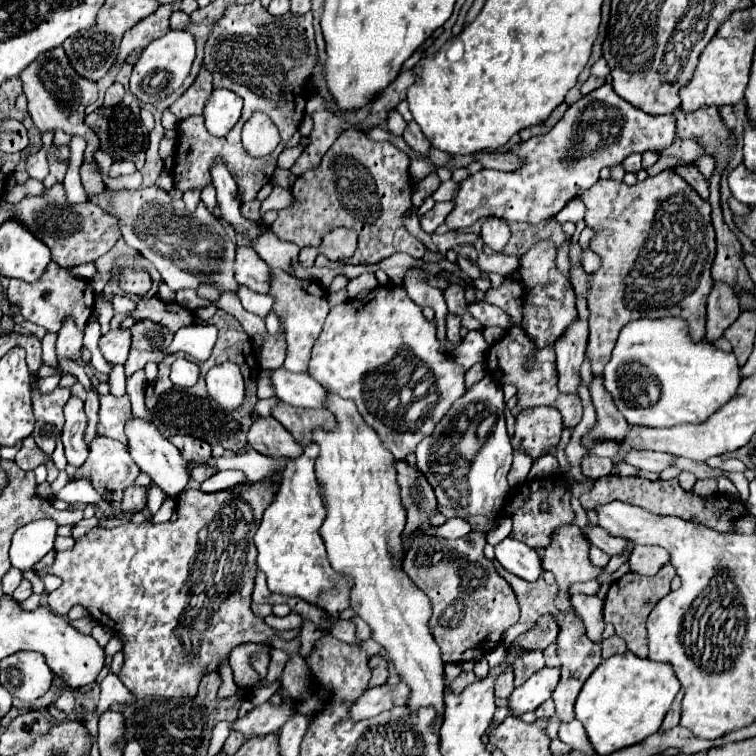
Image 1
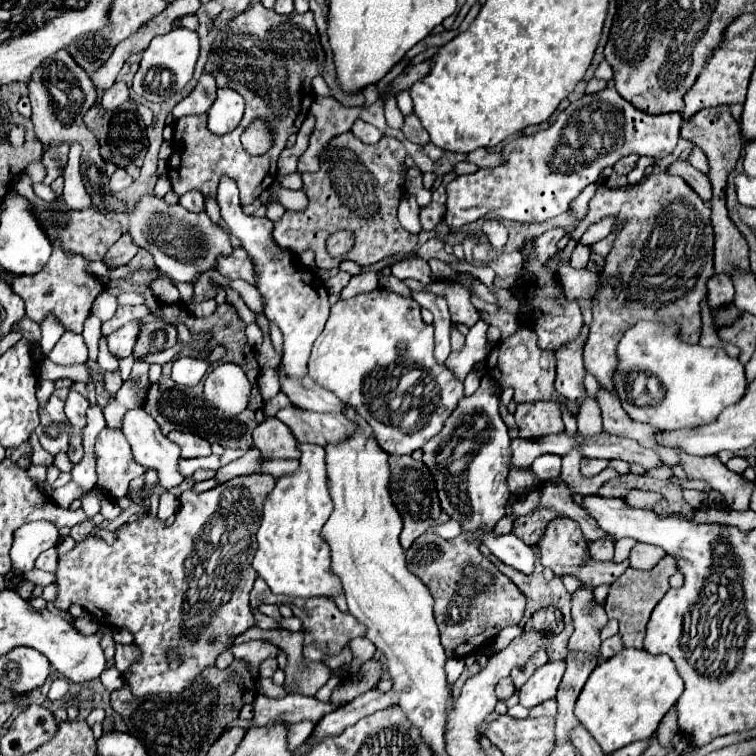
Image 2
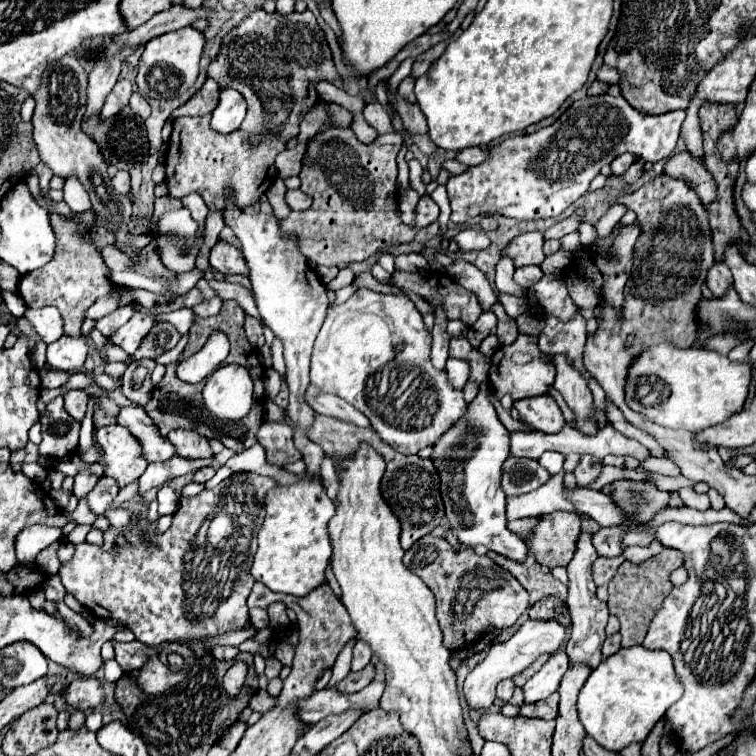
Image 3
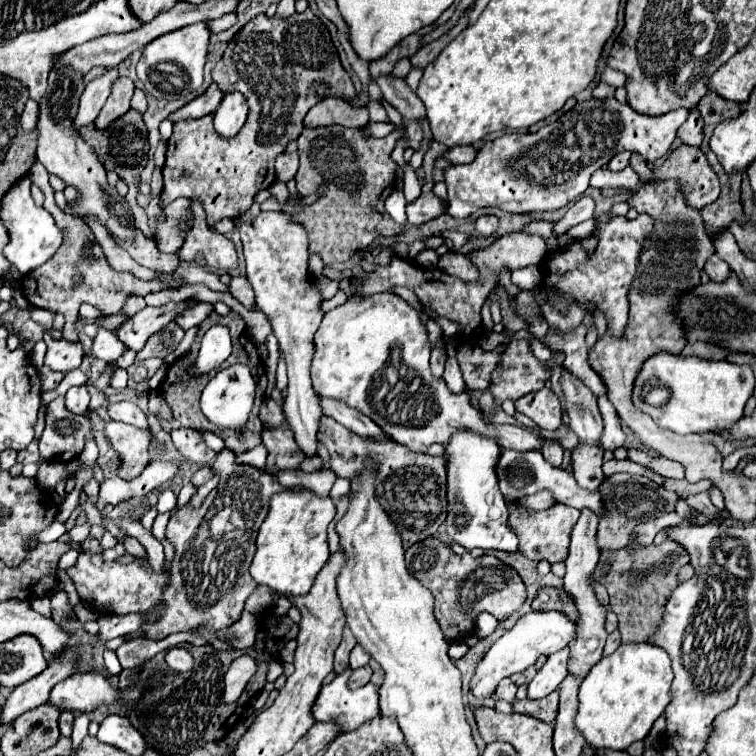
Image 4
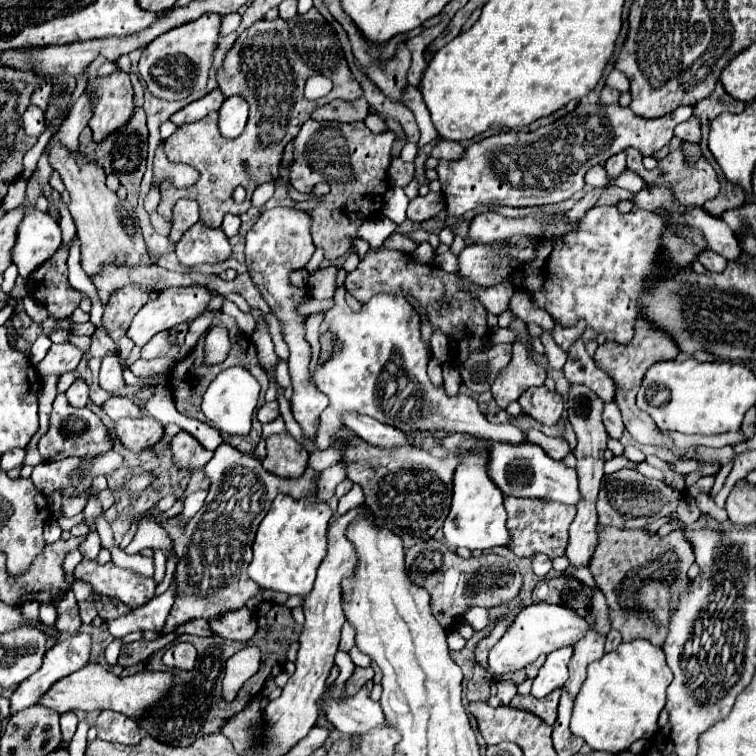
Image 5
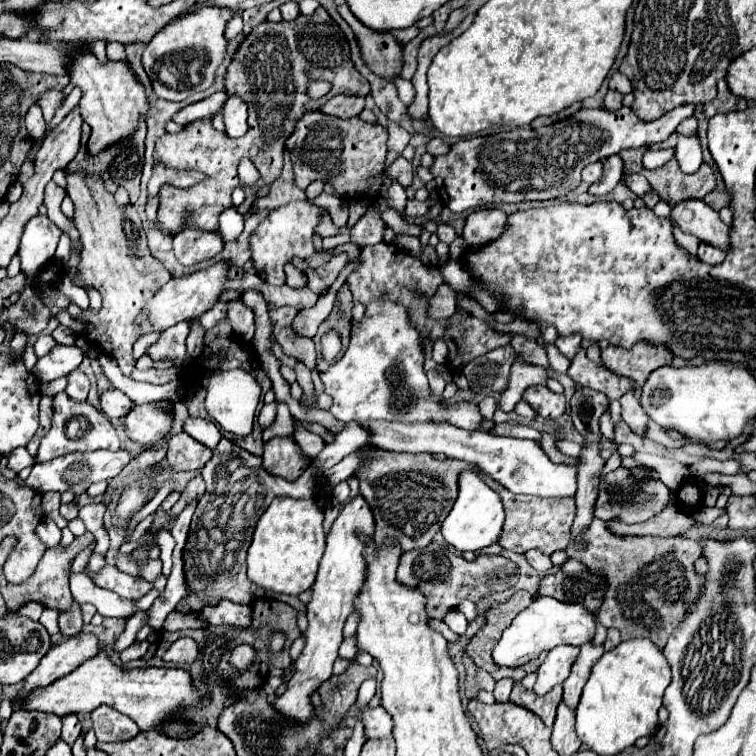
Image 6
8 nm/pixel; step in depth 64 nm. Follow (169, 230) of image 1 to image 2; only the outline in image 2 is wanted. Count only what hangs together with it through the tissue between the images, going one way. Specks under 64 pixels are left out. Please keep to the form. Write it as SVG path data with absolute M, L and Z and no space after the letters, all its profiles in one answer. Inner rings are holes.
M156 194L140 196L138 204L128 212L128 234L136 246L154 256L154 264L172 284L194 282L200 274L216 270L216 260L220 256L230 256L234 250L228 232L214 224L206 212L192 214L180 204L166 204L164 198Z

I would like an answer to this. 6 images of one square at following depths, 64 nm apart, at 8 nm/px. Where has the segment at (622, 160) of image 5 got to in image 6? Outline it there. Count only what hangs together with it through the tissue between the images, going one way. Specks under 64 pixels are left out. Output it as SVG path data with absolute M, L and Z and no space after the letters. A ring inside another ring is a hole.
M610 156L604 162L604 176L602 176L602 180L590 186L590 194L602 196L602 194L610 192L620 182L622 172L624 172L624 162L620 160L620 156Z

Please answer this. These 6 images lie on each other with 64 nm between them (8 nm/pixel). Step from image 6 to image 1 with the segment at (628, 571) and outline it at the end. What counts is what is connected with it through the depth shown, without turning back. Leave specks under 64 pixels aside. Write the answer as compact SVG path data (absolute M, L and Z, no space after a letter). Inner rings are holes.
M666 564L656 576L640 576L634 572L624 574L620 580L616 580L604 600L604 622L614 624L614 630L620 638L626 640L628 650L636 656L648 656L648 640L646 640L646 618L654 604L662 600L670 592L670 582L676 576L676 570L672 564Z

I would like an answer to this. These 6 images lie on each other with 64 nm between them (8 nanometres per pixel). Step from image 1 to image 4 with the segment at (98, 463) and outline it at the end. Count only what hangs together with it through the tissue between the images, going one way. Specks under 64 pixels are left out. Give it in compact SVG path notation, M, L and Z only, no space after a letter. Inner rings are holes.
M110 420L104 426L104 436L120 458L118 476L124 480L134 480L150 462L148 446L152 442L152 432L140 432L130 424Z

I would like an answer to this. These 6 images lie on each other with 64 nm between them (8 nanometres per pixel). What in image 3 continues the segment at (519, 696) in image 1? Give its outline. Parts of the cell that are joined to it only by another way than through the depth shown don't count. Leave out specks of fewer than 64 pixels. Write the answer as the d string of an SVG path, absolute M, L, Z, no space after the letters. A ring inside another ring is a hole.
M564 652L552 654L550 660L522 686L524 704L534 704L554 694L566 670L568 670L568 656Z

